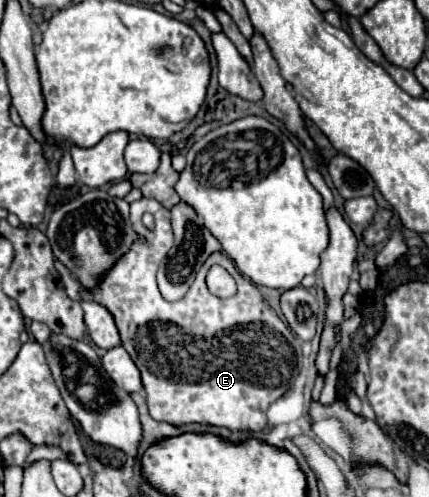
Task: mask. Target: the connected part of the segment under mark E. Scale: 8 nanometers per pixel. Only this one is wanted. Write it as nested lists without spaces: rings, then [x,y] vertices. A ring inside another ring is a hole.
[[[143,197],[131,203],[133,227],[145,227],[141,223],[145,211],[155,217],[155,227],[147,229],[147,243],[133,243],[131,249],[103,273],[95,287],[81,287],[81,299],[97,301],[113,315],[121,345],[141,371],[143,391],[153,419],[173,425],[223,425],[231,431],[265,429],[267,407],[287,393],[299,375],[303,357],[299,355],[301,339],[277,317],[259,289],[245,279],[235,263],[223,253],[209,255],[199,269],[193,287],[181,301],[165,301],[157,287],[155,273],[161,257],[165,257],[173,245],[171,215],[159,201]],[[211,265],[221,265],[229,271],[237,281],[237,295],[219,299],[209,293],[205,275]],[[249,325],[265,329],[245,329]]]

